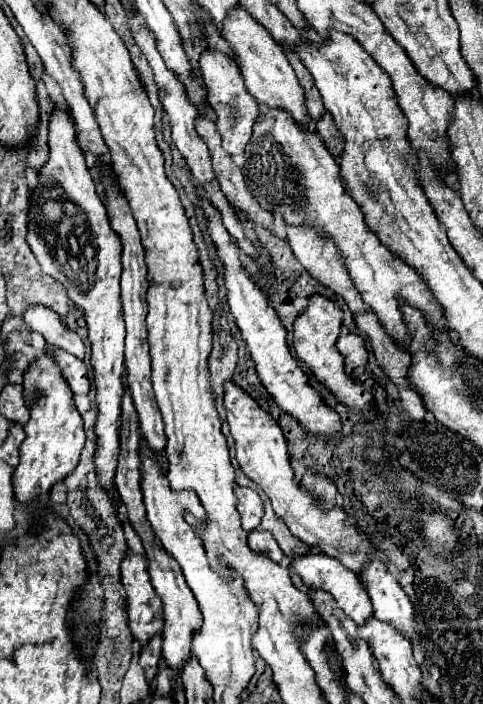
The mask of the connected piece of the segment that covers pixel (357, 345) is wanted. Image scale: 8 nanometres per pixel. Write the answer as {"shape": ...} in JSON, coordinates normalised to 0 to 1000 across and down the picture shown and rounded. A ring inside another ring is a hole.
{"shape":[[[739,474],[702,477],[698,494],[714,506],[714,511],[718,511],[718,526],[735,526],[739,520],[760,517],[760,506],[764,503],[760,503],[760,491],[756,491],[747,477],[739,477]]]}

